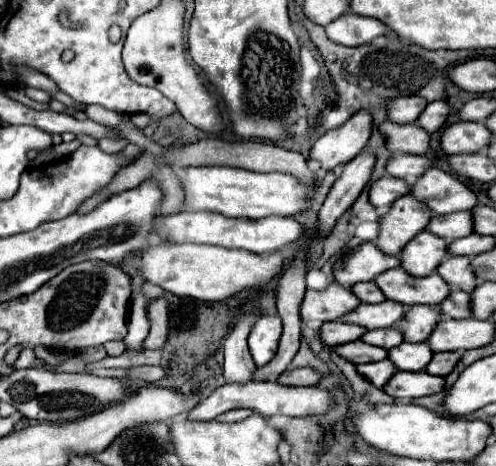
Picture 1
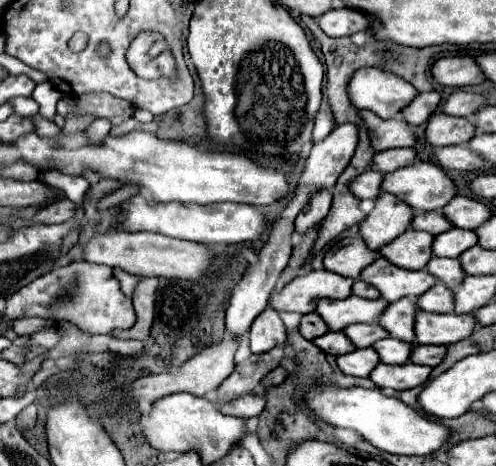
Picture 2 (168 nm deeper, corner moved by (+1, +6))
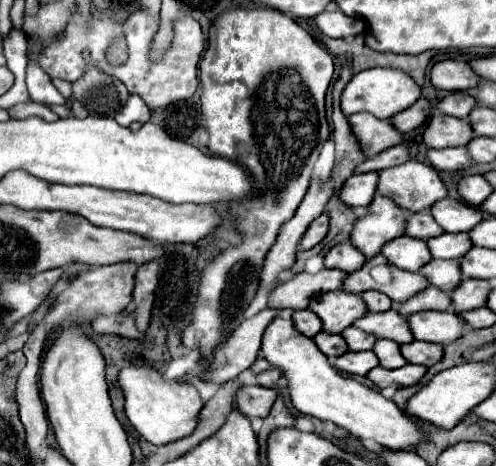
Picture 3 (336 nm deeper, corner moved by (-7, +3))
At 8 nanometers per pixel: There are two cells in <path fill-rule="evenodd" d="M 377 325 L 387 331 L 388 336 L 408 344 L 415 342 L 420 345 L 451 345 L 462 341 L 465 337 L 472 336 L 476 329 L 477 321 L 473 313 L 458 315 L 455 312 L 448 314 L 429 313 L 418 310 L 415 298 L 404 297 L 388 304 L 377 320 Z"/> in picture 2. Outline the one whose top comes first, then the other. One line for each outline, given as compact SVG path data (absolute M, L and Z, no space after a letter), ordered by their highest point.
M404 297L388 304L377 320L377 325L387 331L388 336L408 344L415 343L415 316L418 307L415 298Z
M416 310L415 342L420 345L451 345L472 336L477 321L473 313L458 315Z

